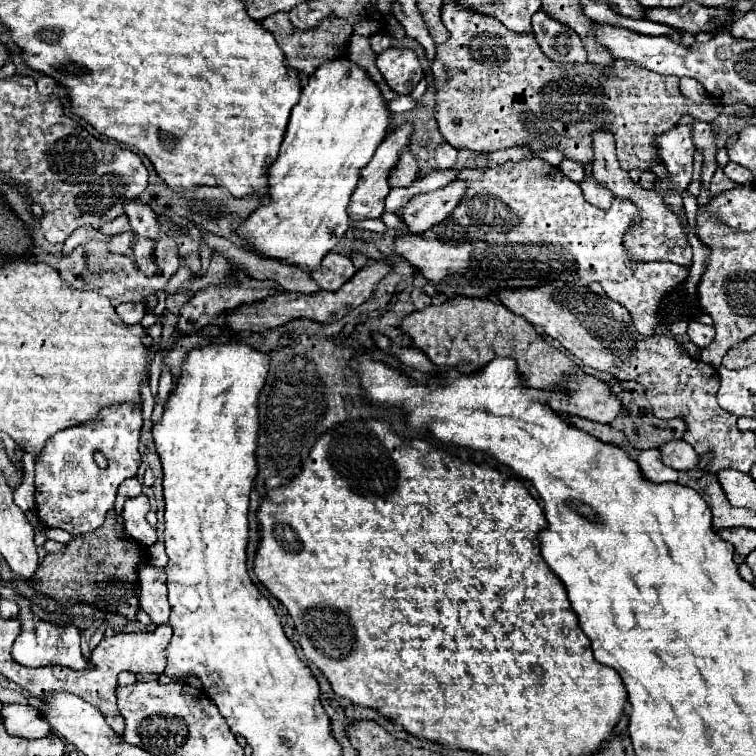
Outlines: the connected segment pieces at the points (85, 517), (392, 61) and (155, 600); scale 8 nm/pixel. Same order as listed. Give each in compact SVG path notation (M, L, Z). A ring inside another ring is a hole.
M142 399L134 401L134 405L108 405L102 409L102 417L98 421L92 421L88 425L74 425L70 429L58 431L46 445L42 447L42 455L36 459L36 515L42 525L46 527L58 527L68 533L90 533L98 529L106 513L114 507L116 491L122 481L136 477L138 465L140 465L140 431L142 431ZM100 451L108 459L108 467L100 469L94 461L94 453Z
M390 47L376 57L376 67L380 69L384 81L398 95L408 95L424 77L422 65L414 51Z
M144 565L140 577L140 607L150 615L154 625L168 623L170 605L166 595L166 571L154 565Z

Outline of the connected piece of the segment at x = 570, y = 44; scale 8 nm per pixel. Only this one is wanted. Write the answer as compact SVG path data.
M542 9L532 17L532 27L542 53L554 63L586 63L586 49L580 37L564 23Z

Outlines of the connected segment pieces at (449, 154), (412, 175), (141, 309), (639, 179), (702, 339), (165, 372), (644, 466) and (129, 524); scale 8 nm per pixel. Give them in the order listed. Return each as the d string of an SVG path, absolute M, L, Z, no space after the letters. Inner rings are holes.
M440 143L440 147L434 151L434 159L438 167L452 167L456 163L456 149L448 143Z
M402 151L398 165L390 171L390 187L408 187L418 179L418 163L410 151Z
M120 303L116 307L116 313L126 325L136 325L146 315L146 307L142 303Z
M638 169L629 172L629 176L633 182L637 183L644 189L654 189L656 175L652 172L640 171Z
M690 321L688 323L688 337L690 337L690 341L694 345L698 345L702 349L702 347L706 347L706 345L712 343L712 339L714 339L714 327L704 325L700 321Z
M163 365L157 395L159 401L166 402L166 399L168 398L168 395L170 394L170 391L172 389L172 382L173 376L170 372L169 367Z
M658 449L642 451L636 461L638 461L638 467L640 467L644 479L648 479L648 481L652 481L652 483L674 483L674 481L678 479L678 471L666 467L666 465L660 461Z
M142 493L134 499L128 499L124 503L124 523L126 523L126 533L132 535L134 539L138 539L144 545L154 545L158 541L158 533L154 527L148 525L146 521L146 513L150 509L148 497Z

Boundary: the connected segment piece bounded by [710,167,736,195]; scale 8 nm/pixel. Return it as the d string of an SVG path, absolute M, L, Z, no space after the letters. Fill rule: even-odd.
M718 167L716 173L714 173L714 177L712 177L712 183L710 183L710 193L712 193L712 195L714 195L714 193L718 195L718 193L730 191L730 189L734 189L734 187L736 187L736 183L730 181L730 179L724 175L722 167Z

